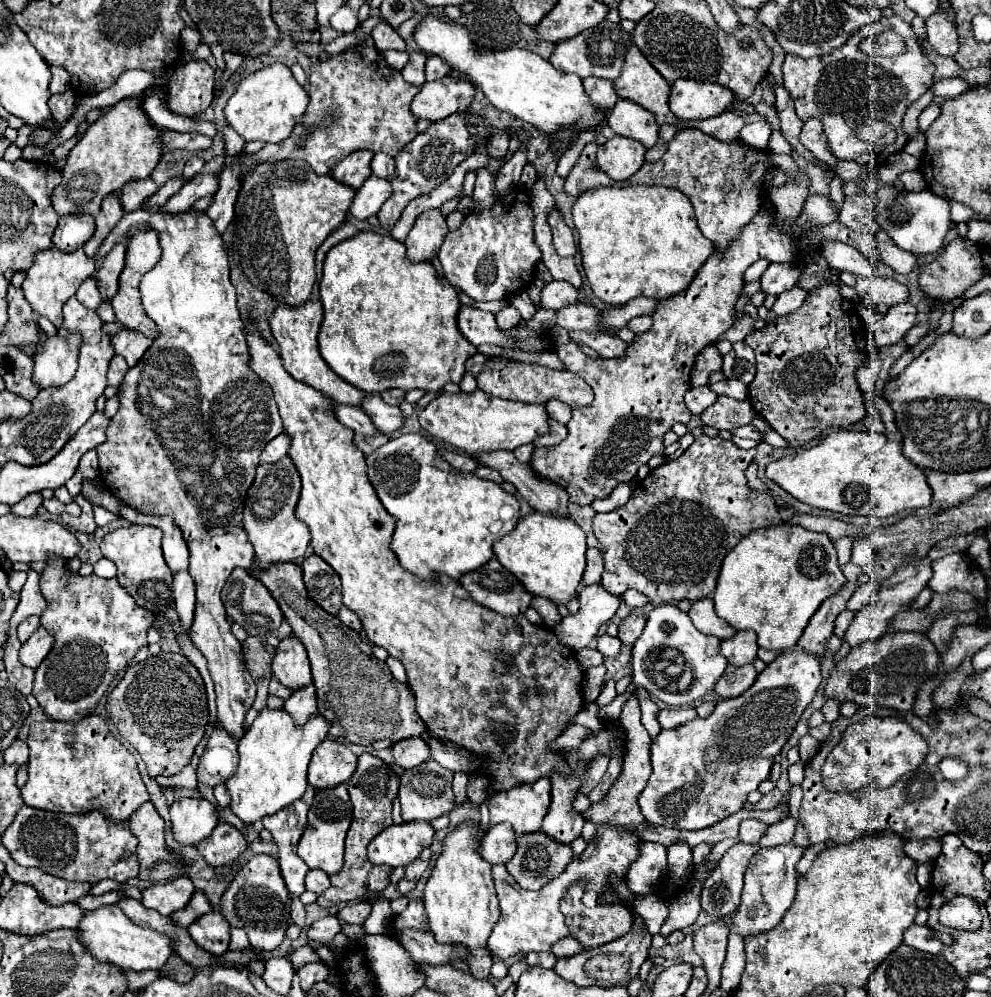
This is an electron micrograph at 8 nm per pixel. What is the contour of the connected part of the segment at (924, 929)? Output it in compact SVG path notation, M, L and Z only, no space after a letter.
M929 925L907 927L903 933L903 943L931 955L939 955L943 949L943 943L935 937L935 929L931 929Z

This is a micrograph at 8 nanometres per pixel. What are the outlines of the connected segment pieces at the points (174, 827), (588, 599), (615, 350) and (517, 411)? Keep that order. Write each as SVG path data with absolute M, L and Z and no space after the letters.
M183 797L171 805L171 831L179 843L197 845L217 823L217 809L207 799Z
M601 585L583 587L579 597L581 609L575 615L563 617L563 621L553 627L557 639L575 653L595 639L599 627L609 623L621 605L621 597L607 593Z
M583 333L581 343L589 345L599 353L603 359L613 359L613 357L623 357L627 345L615 337L615 335L593 335L593 333Z
M477 389L473 395L439 393L421 413L419 423L433 437L469 453L493 453L493 451L515 451L521 445L533 443L539 435L549 433L549 415L545 405L523 405L517 401L507 401L491 397Z

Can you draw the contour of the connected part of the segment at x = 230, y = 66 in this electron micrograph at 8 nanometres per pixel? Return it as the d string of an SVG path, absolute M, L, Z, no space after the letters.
M228 51L224 53L224 60L227 65L227 76L231 76L242 65L244 57Z

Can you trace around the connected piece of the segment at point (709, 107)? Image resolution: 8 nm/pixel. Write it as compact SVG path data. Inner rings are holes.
M691 79L671 85L669 107L679 119L707 119L725 113L735 95L717 83L699 83Z

